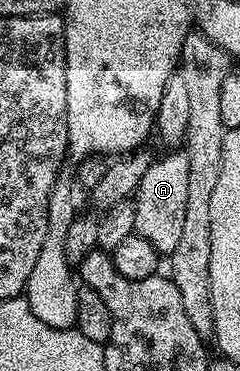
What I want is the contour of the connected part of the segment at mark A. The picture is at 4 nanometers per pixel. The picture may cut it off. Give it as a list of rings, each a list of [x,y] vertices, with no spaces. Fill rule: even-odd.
[[[167,151],[163,158],[152,160],[141,178],[134,198],[135,233],[147,239],[161,255],[170,255],[181,240],[185,224],[185,203],[189,203],[189,159],[186,152]]]

